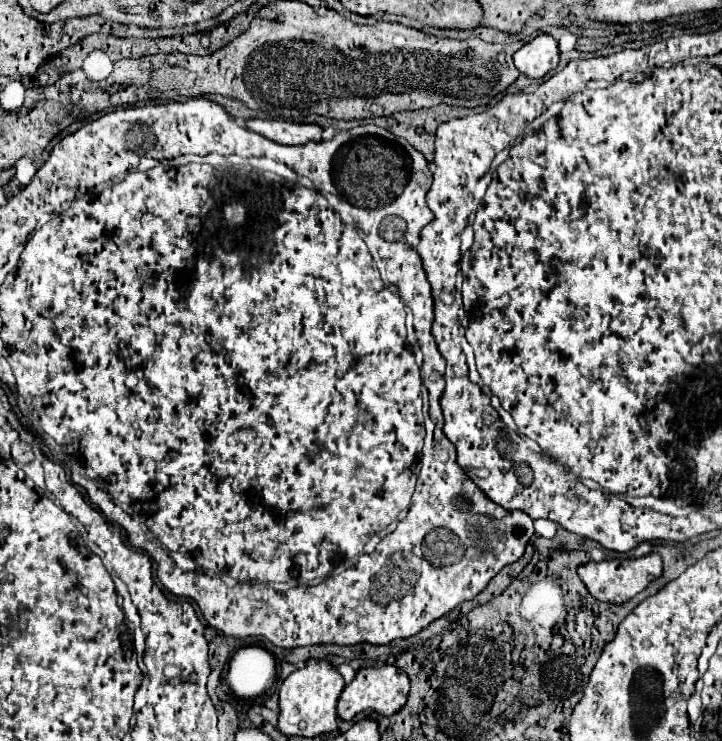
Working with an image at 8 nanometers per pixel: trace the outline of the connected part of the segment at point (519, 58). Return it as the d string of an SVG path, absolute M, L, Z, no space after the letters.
M538 34L514 54L514 64L528 78L542 78L558 66L558 58L558 42L550 34Z

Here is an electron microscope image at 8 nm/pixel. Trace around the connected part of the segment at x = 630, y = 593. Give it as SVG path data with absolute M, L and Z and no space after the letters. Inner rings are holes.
M650 552L640 558L626 558L624 562L614 558L614 560L602 560L602 562L586 562L578 566L578 576L586 584L588 592L600 600L600 602L610 602L610 604L622 604L630 598L634 598L638 592L642 592L652 580L662 576L662 558L656 552Z

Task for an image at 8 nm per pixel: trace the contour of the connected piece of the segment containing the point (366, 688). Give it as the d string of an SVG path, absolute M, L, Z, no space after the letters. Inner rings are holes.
M366 666L366 668L358 670L356 678L350 684L346 684L346 688L342 690L340 700L338 700L338 716L344 720L352 720L358 712L366 712L366 710L376 710L382 716L390 716L406 704L408 692L410 692L410 678L406 676L406 672L402 668Z

